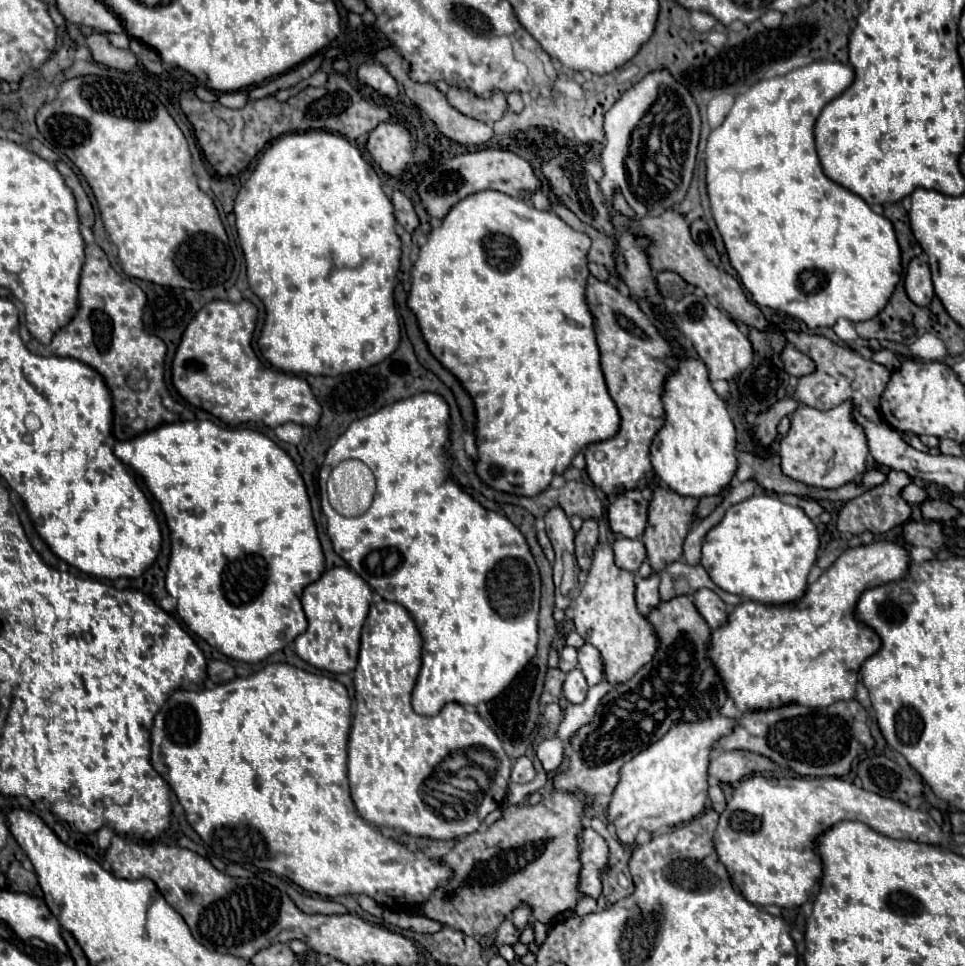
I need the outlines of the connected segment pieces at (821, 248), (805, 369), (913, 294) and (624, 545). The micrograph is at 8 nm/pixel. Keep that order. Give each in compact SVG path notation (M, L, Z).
M816 61L812 65L806 67L798 67L792 69L786 75L776 75L770 79L762 79L758 81L748 93L738 95L728 117L724 119L724 123L714 129L708 137L708 145L706 145L706 183L708 183L708 197L710 197L710 205L712 205L712 215L716 219L718 231L722 233L726 251L730 255L730 263L732 267L738 271L742 285L748 289L748 293L752 295L752 299L758 305L782 311L790 317L802 319L810 329L816 327L832 327L840 317L858 323L858 321L868 321L872 317L876 317L884 305L888 303L896 283L900 281L902 275L902 259L900 259L900 247L894 235L894 227L890 223L890 219L886 219L884 215L874 213L868 203L858 197L856 193L852 193L850 189L834 183L832 179L828 179L822 171L822 165L818 161L816 155L816 145L814 145L814 123L820 115L820 111L826 107L826 103L830 103L832 99L836 99L842 91L846 91L846 87L850 87L850 83L854 81L854 69L850 65L838 63L838 61Z
M788 345L782 353L784 359L784 369L794 375L794 377L802 377L802 375L810 375L816 371L816 363L802 351L798 351L794 345Z
M912 259L906 273L906 293L916 305L928 305L934 297L930 269L924 259Z
M620 537L620 539L614 541L612 549L614 549L614 555L616 555L616 565L620 569L636 573L640 569L640 565L646 561L646 547L640 539Z

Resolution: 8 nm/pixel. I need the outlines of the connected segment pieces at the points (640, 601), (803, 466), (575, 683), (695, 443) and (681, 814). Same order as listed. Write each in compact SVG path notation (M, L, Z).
M652 575L648 579L638 579L636 583L636 605L638 605L638 611L640 615L648 617L650 609L658 607L660 603L660 597L658 597L658 575Z
M844 401L834 407L836 413L818 413L822 421L810 429L810 407L798 407L792 415L792 427L780 441L782 473L794 481L818 489L838 489L866 471L868 441L864 429L852 419L852 403Z
M580 669L570 671L564 681L564 697L570 703L584 703L586 693L588 693L588 683L586 683L582 671Z
M680 359L680 367L666 381L666 423L652 443L652 467L666 487L684 497L720 495L736 473L736 429L726 403L708 381L708 369L698 359Z
M726 715L698 723L676 723L662 739L622 767L620 783L608 807L608 819L616 827L620 843L634 845L640 827L656 833L664 825L680 825L704 811L708 801L710 753L718 739L730 735L734 727L736 719Z

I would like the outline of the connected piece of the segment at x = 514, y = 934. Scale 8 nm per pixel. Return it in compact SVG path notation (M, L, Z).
M506 917L506 919L502 921L498 933L496 933L496 945L504 945L504 943L514 945L514 943L518 943L518 939L520 939L520 931L518 931L516 925L512 923L512 917Z

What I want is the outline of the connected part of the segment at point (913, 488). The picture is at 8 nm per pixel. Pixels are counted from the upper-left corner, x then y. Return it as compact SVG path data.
M908 485L908 487L902 491L902 497L904 497L908 503L912 503L912 505L922 505L922 503L928 499L926 491L924 491L922 487L918 487L918 485Z

